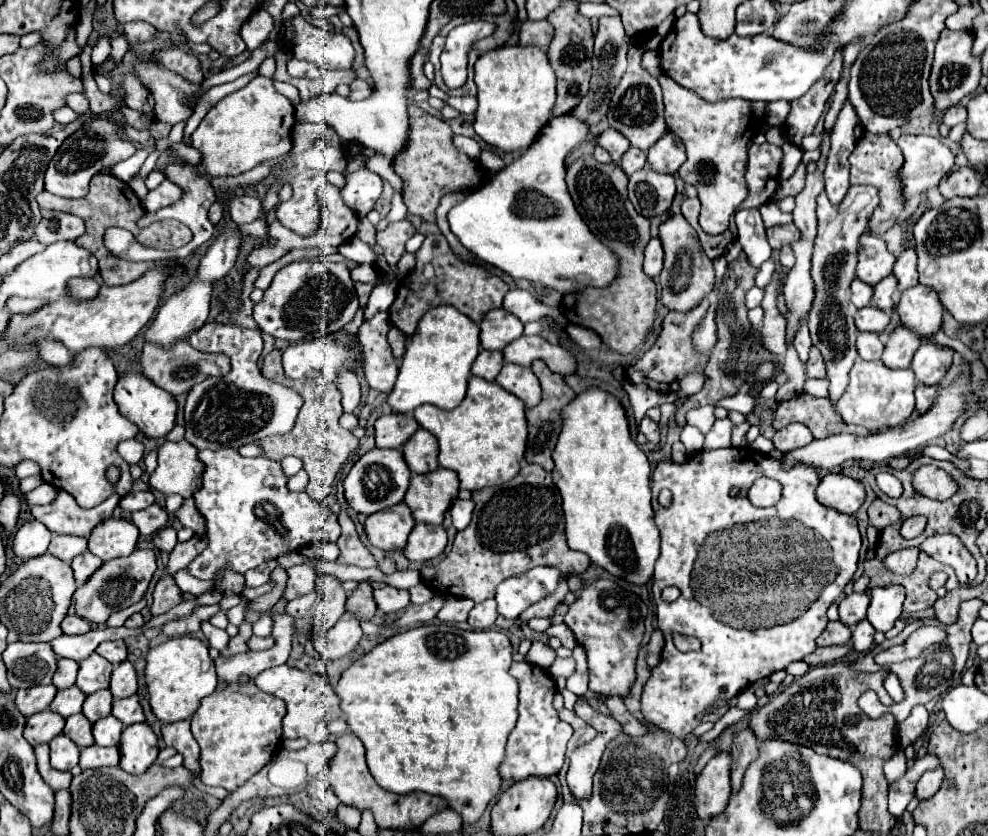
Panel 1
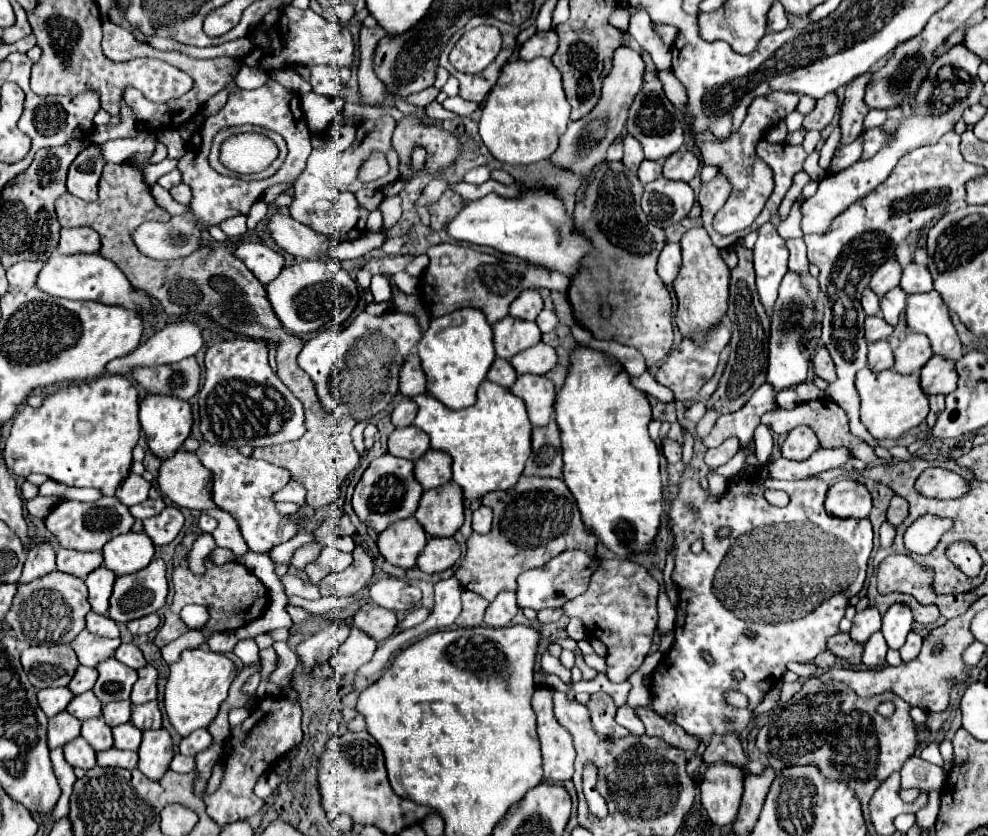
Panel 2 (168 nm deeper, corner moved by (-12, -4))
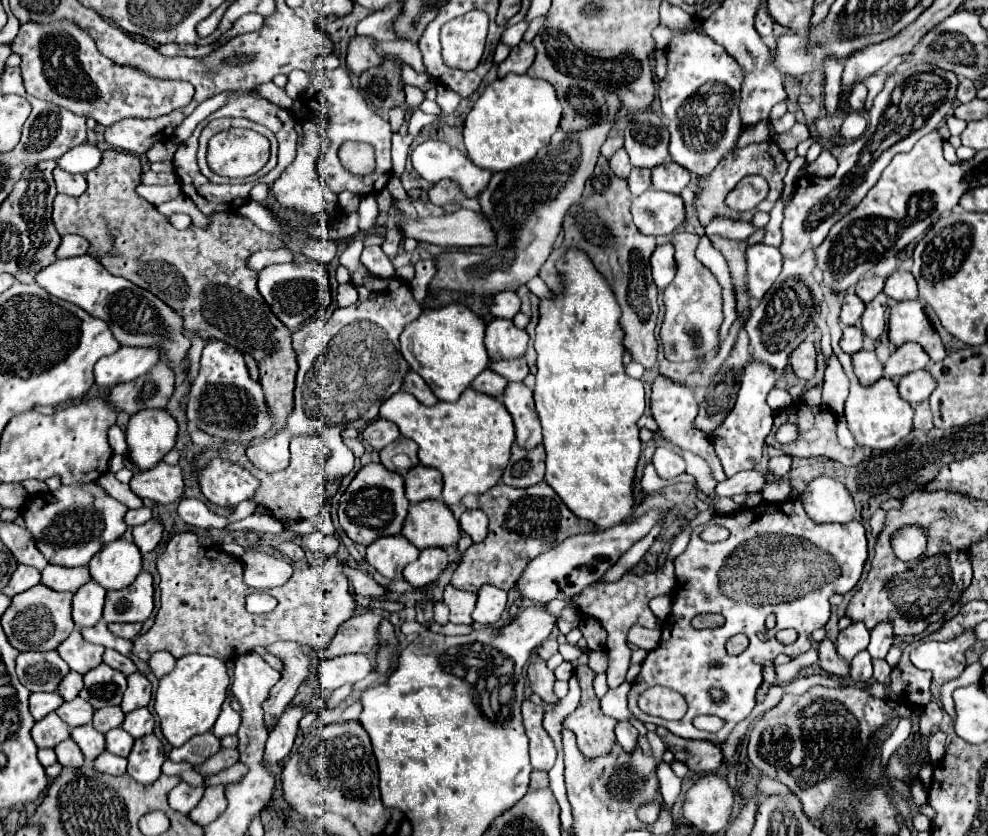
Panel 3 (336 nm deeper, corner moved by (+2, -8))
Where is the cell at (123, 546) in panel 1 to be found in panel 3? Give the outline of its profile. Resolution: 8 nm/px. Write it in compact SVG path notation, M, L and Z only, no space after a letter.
M123 538L105 544L89 562L91 578L105 590L119 590L129 586L141 572L141 552L135 542Z

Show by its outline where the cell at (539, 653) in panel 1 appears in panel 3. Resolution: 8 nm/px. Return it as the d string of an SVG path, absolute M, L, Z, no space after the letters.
M545 640L539 648L537 654L541 656L541 660L549 660L553 654L557 654L557 640Z

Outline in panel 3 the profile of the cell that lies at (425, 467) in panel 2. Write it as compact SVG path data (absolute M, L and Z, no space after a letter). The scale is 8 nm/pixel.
M417 464L405 474L405 496L411 504L427 498L441 498L441 490L441 472L435 468Z

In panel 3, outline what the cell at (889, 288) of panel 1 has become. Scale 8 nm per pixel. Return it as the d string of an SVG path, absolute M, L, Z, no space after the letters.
M881 292L877 298L873 298L861 318L861 328L865 336L877 340L885 330L885 310L887 310L887 296Z

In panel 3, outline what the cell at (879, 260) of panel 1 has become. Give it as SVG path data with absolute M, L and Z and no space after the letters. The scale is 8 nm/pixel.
M873 276L873 278L867 278L867 280L857 282L855 292L857 292L857 296L859 296L863 302L871 302L871 300L883 290L883 284L885 284L885 278Z

